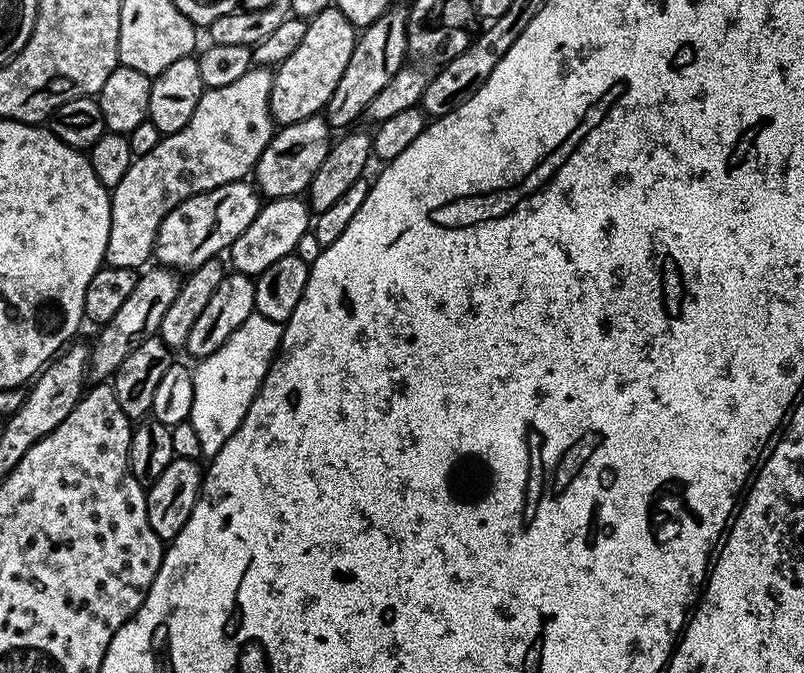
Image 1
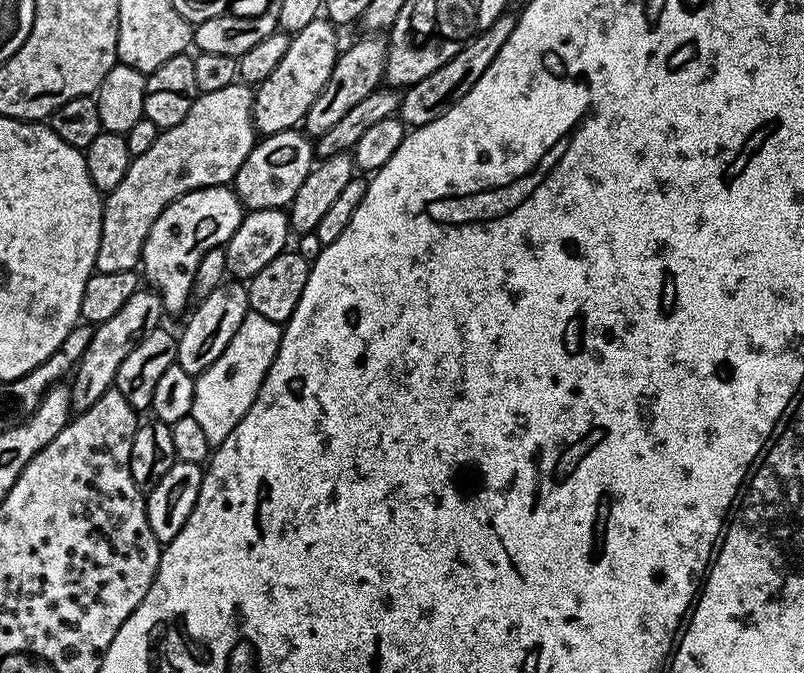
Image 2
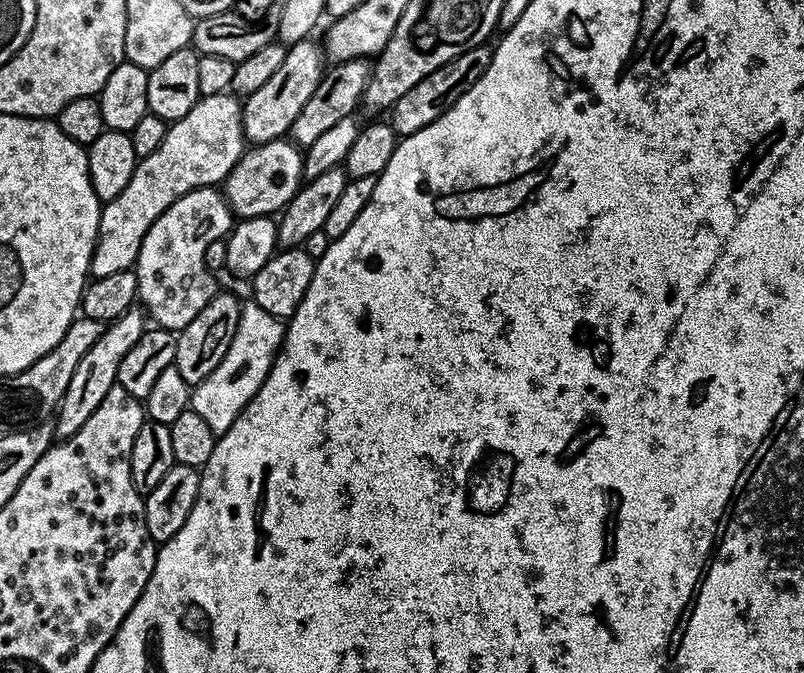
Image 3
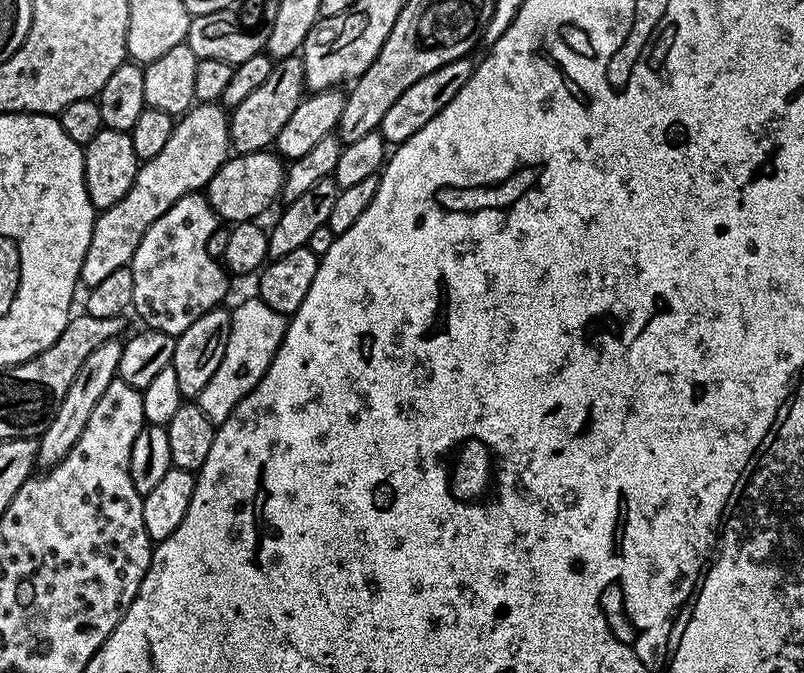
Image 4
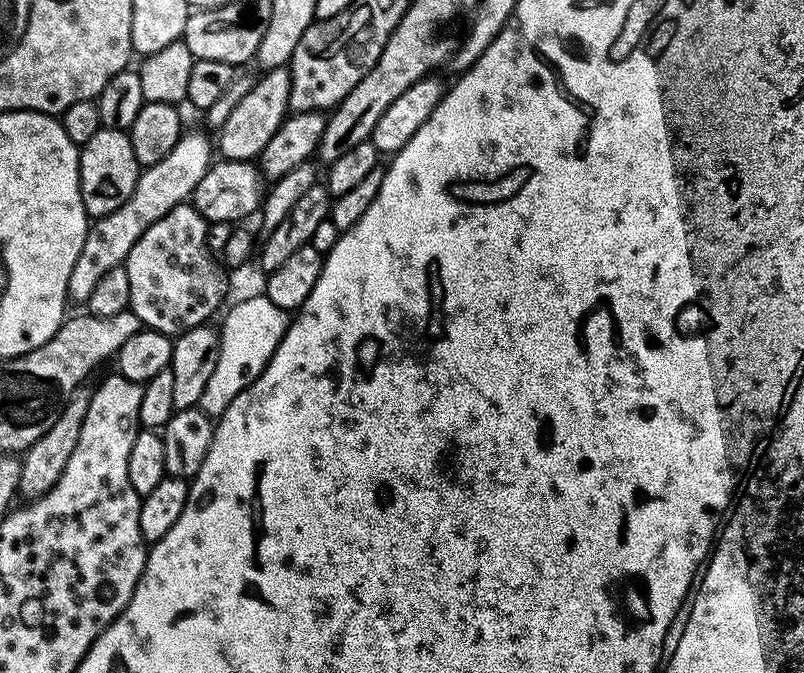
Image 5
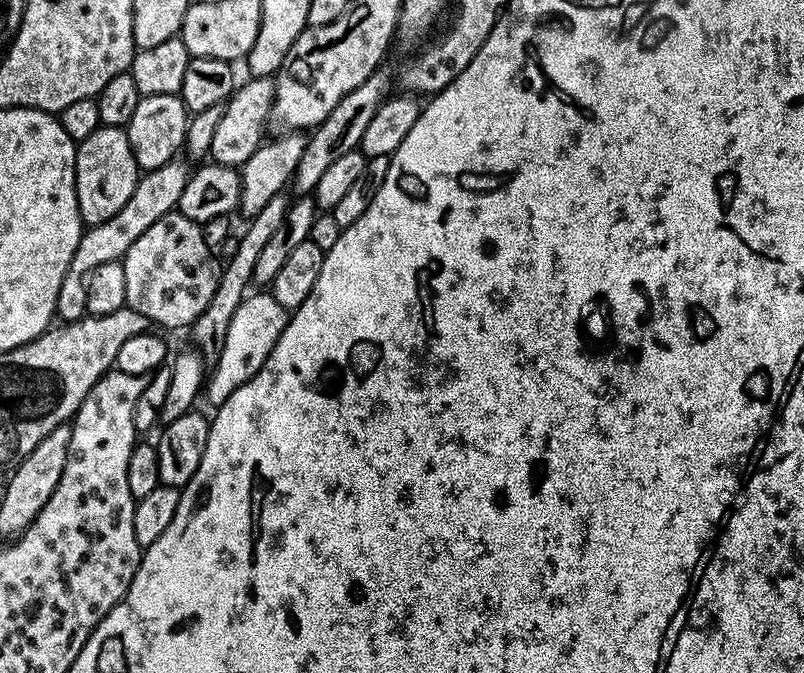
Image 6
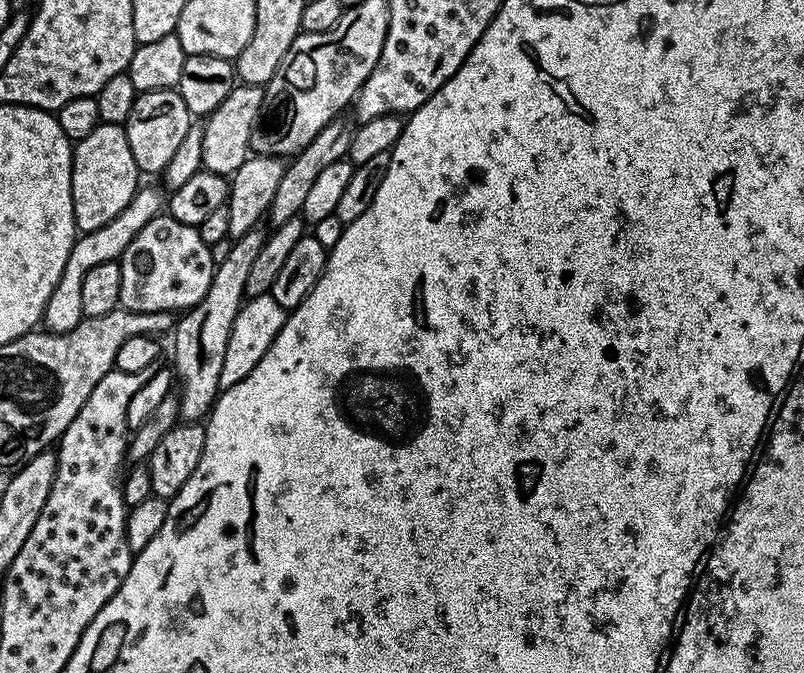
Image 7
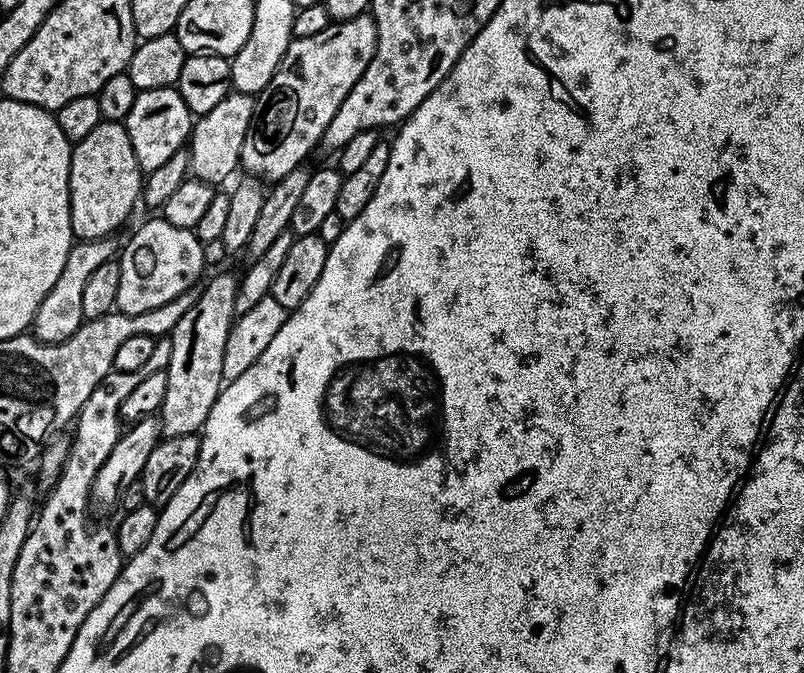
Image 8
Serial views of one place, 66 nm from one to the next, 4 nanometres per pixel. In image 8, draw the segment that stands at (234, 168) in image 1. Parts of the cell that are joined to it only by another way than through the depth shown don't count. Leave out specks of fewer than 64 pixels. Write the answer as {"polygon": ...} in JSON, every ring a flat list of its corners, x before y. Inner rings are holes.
{"polygon":[[105,238,103,240,82,240,73,243,70,254,66,254,66,266,62,266,62,274,58,274,58,282,50,286,50,294,42,298,42,306,38,306,36,317,32,319,30,325,31,335,43,342,43,344,57,344,70,334,74,334,80,329,85,318,82,314,82,293,86,282,90,279,90,273,102,262,113,259,118,252,115,239]]}

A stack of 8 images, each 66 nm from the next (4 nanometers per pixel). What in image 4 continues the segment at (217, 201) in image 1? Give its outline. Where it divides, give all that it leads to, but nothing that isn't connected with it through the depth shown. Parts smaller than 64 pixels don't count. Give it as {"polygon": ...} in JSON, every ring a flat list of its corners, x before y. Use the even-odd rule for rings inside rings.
{"polygon":[[204,194,184,196,138,242,138,250,134,250,134,258,130,265,134,274,134,298,132,308,142,319,147,327,154,332,165,332,171,336,182,335,198,318,213,308,221,307,225,303,224,295,228,292,229,273,222,267,217,257,211,256,206,250,206,242,210,242,210,234,218,226,218,217,214,209,208,205,208,197]]}

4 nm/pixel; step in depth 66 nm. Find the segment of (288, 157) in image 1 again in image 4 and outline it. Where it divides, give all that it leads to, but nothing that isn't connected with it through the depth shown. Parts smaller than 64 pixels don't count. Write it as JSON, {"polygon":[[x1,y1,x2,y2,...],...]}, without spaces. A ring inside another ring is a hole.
{"polygon":[[275,151,242,152,229,155,228,161,210,178,206,195,208,205,221,221,255,221,272,203,280,200,286,164]]}

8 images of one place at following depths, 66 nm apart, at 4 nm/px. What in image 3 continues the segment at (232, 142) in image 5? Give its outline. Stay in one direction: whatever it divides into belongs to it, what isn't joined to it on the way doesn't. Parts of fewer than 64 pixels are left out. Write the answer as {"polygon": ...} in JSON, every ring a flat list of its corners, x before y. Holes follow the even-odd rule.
{"polygon":[[315,39,299,40,291,45,286,54,286,62,278,66,278,71,273,74,259,90,254,90,242,104,242,126,244,127,244,139,253,145,265,144,271,140,278,140,289,135,289,128,298,114,301,113,306,102,321,80,326,75,325,57,322,48]]}

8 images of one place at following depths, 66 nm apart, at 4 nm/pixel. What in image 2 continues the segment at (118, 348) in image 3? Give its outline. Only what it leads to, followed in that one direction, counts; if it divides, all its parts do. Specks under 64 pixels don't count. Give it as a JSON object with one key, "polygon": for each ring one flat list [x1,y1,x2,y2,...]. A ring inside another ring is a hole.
{"polygon":[[138,290,130,294,130,299,123,304,122,310,118,310,118,314,114,314,114,318,106,318,106,322,92,328,90,346,86,346,70,376,73,413,85,412,90,406,94,406,94,402,98,402,98,398,102,398,102,394,106,394,106,390,115,385,118,366,122,366,126,354,130,354,133,346,146,333,161,327,160,316,163,317,165,311,160,304,160,296,155,290,144,291]]}

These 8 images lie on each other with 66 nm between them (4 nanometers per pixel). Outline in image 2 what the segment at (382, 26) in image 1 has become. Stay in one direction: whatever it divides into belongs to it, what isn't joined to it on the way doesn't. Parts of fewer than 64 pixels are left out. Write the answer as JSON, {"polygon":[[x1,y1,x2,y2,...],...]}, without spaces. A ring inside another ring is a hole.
{"polygon":[[385,37,384,39,364,38,339,53,335,68,331,72,322,94,315,99,311,110,307,112,302,121,303,127,309,135,318,138,326,133,357,102,362,102,368,94,379,88,383,83,385,68,388,65,388,45,389,43]]}

